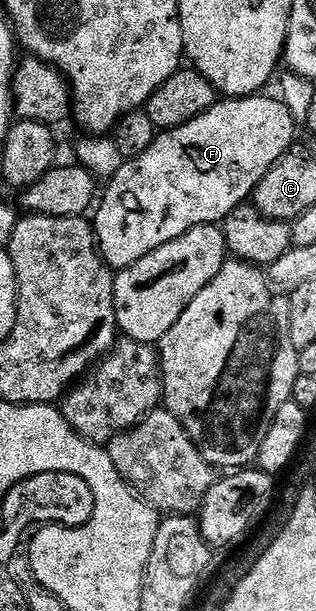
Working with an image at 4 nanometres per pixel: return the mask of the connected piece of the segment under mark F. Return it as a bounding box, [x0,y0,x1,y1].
[94,93,297,271]

